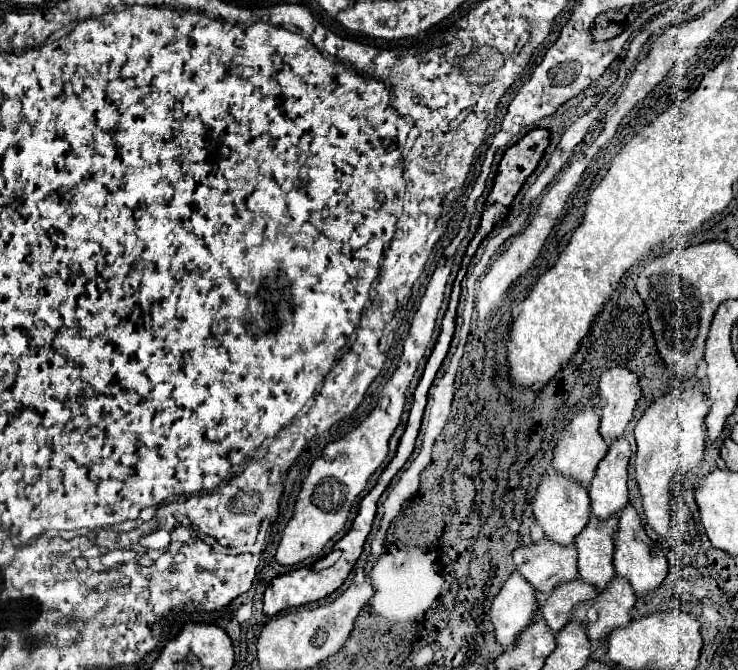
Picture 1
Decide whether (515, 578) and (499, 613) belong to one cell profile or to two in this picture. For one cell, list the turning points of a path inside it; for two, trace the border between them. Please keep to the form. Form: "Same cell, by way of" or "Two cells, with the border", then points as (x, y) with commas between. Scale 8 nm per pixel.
Same cell, by way of (509, 596)

